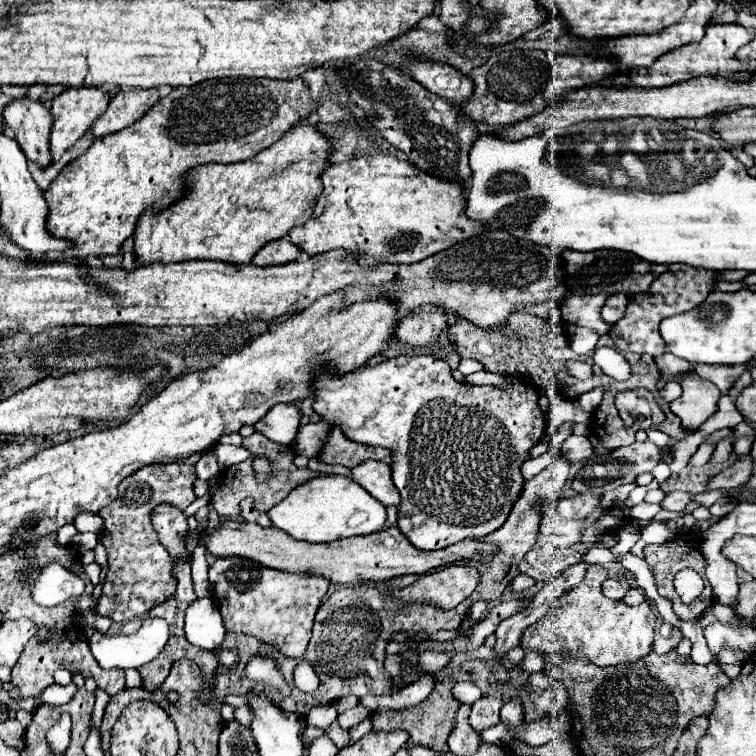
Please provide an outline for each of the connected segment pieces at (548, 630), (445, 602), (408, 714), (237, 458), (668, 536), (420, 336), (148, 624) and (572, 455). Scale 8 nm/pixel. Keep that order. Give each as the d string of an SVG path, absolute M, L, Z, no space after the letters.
M589 566L583 582L565 592L541 620L523 632L523 648L545 654L579 652L597 666L617 666L647 656L651 652L655 630L655 614L651 612L649 602L633 608L625 602L605 598L601 592L601 582L605 578L607 570L603 566Z
M449 566L445 570L439 570L435 574L427 574L419 578L415 584L405 588L405 594L409 600L433 600L439 608L453 608L455 604L461 604L469 594L473 594L473 588L477 588L481 582L481 572L473 566Z
M447 678L443 682L437 682L433 692L429 694L427 700L423 700L421 704L413 706L413 708L395 710L381 709L373 714L373 730L375 732L390 732L395 729L406 730L411 735L409 744L423 744L423 746L431 746L435 750L447 752L447 736L455 724L455 712L459 708L459 702L453 698L451 688L453 688L455 680Z
M217 444L213 448L215 458L217 458L217 464L221 470L227 470L229 466L237 464L237 462L243 462L247 458L251 458L251 452L243 446L227 446L227 444Z
M651 520L649 526L645 526L645 528L641 530L641 538L639 538L639 542L631 548L631 554L643 558L643 548L645 548L647 544L667 544L667 542L671 542L671 540L675 540L675 538L677 538L677 532L671 532L665 522L661 522L661 520Z
M425 304L425 308L417 308L417 312L399 320L395 338L413 346L427 346L437 340L445 326L447 312L443 312L443 308Z
M145 618L139 632L131 636L95 632L89 640L89 648L101 668L139 668L151 662L167 640L169 624L161 618Z
M569 436L561 446L561 456L565 456L571 464L591 458L591 454L593 454L593 446L587 436Z

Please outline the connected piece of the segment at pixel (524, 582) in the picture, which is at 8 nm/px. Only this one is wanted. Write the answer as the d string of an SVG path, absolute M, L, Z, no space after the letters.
M519 574L519 576L511 582L511 592L513 592L513 594L521 594L521 592L533 588L533 586L535 586L535 580L533 580L531 576L527 576L527 574Z

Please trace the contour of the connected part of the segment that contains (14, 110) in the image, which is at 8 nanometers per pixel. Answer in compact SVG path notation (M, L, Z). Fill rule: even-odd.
M23 96L5 106L3 118L13 132L13 138L21 144L25 156L39 168L45 168L51 162L49 134L53 118L49 108L41 100Z

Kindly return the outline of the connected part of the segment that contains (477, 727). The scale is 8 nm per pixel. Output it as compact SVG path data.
M499 692L479 698L473 704L471 716L469 716L469 722L471 722L473 730L481 732L485 728L491 728L491 726L499 724L499 710L501 710L501 706L503 706L503 698L501 698Z

